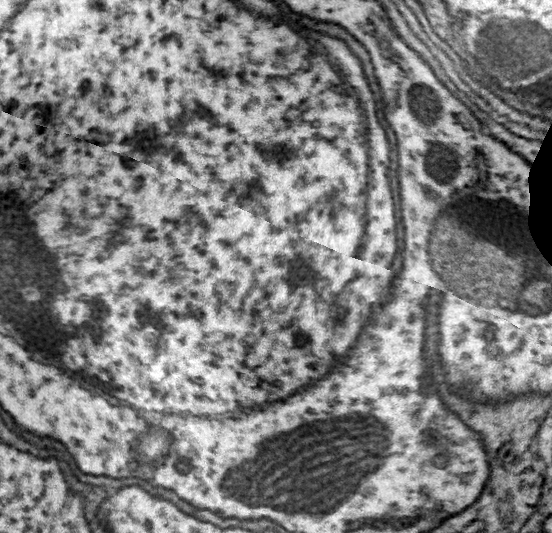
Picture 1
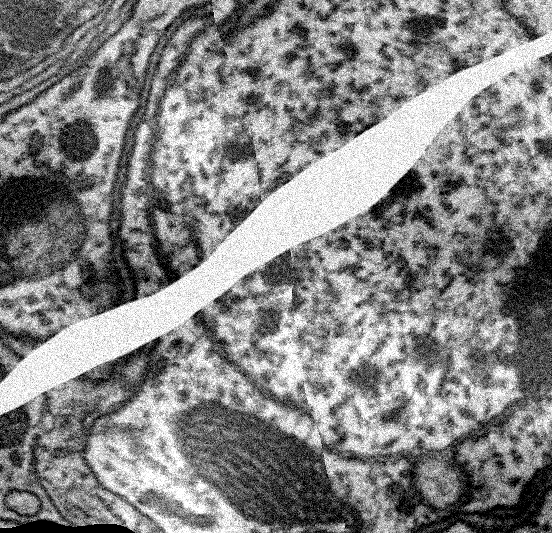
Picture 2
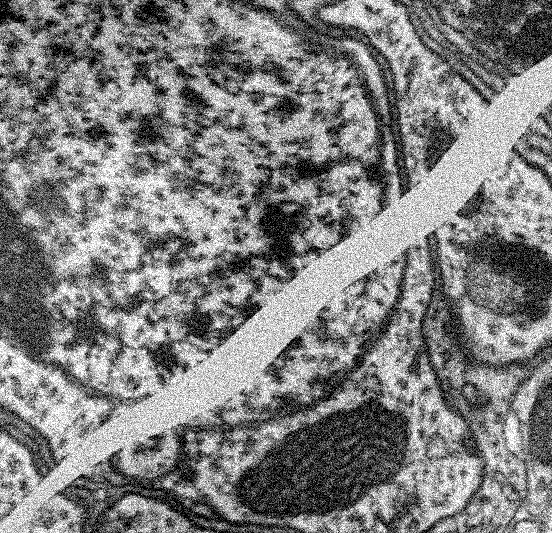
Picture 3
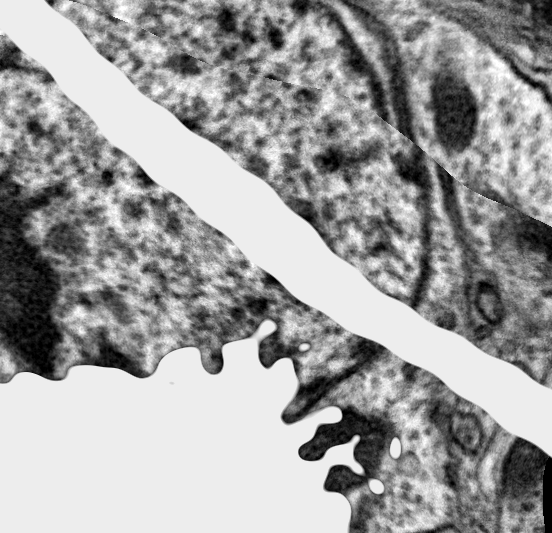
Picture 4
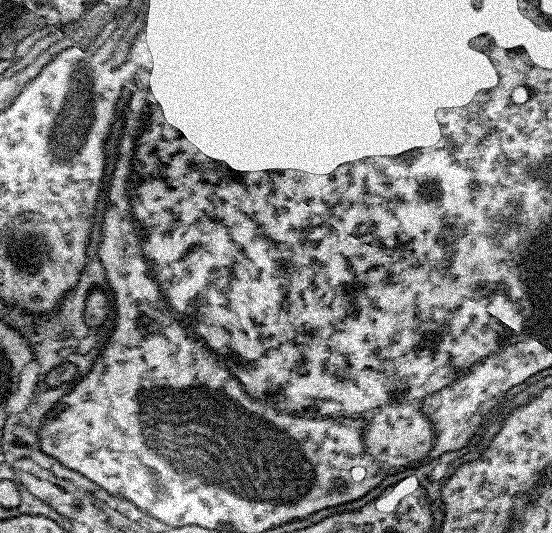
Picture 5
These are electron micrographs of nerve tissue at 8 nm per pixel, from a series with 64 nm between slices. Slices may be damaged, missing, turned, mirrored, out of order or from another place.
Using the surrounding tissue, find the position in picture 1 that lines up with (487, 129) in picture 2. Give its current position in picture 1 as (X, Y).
(63, 92)

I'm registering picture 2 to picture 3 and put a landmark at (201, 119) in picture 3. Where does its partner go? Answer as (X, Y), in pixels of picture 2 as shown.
(324, 114)

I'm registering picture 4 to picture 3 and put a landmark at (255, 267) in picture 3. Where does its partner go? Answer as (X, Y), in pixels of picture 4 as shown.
(272, 310)

